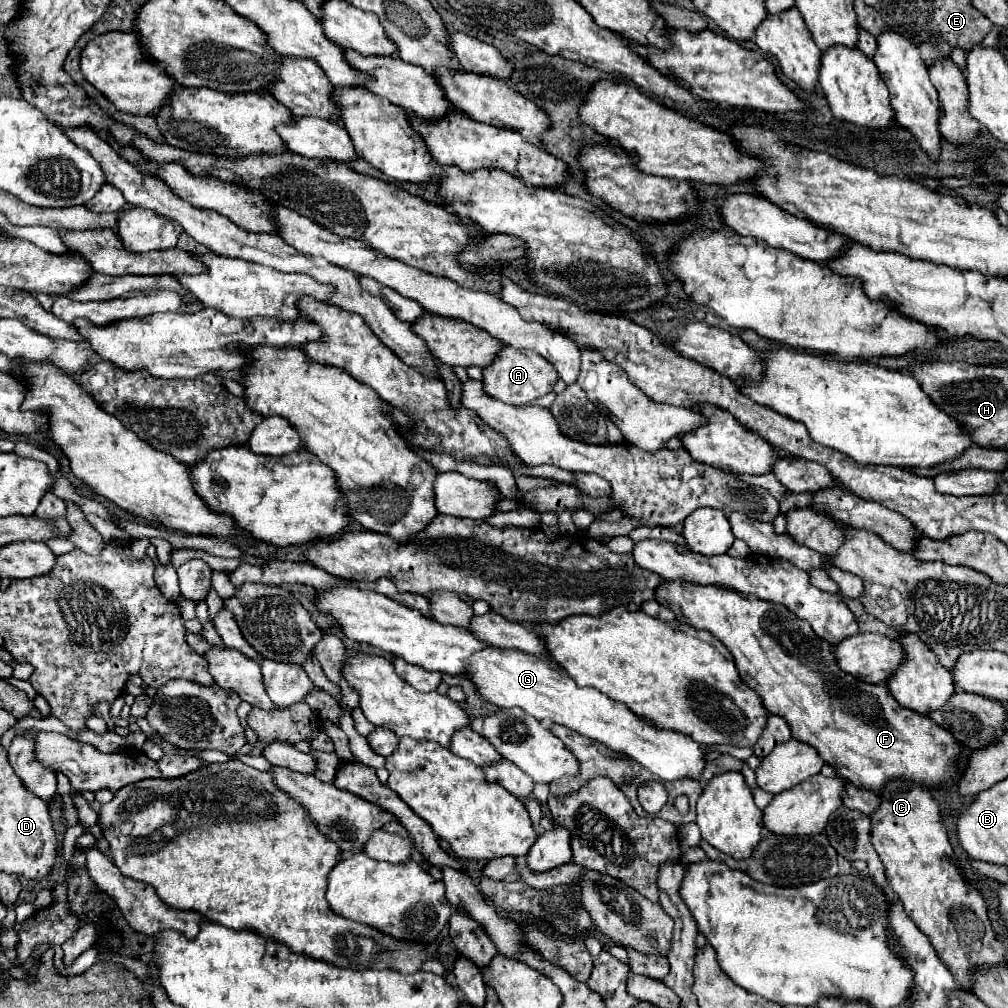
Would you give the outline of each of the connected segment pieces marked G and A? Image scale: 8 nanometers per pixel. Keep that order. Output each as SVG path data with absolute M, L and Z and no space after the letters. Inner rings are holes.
M485 648L471 656L469 670L479 694L487 702L499 708L519 706L537 720L551 720L591 740L607 744L611 750L623 752L631 760L643 764L643 768L663 782L683 778L699 780L701 770L705 768L707 754L703 744L695 744L695 740L691 740L691 736L683 736L683 732L655 728L655 724L635 716L635 712L631 712L625 704L595 692L595 688L579 688L553 660L539 660L537 656L523 654L519 650Z
M505 346L501 354L489 366L483 368L483 390L489 396L513 406L531 406L537 398L553 392L557 380L559 374L555 372L555 366L543 360L543 356L535 352L519 352L511 346Z

